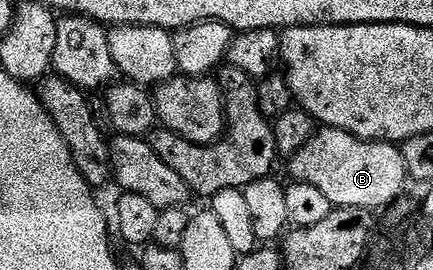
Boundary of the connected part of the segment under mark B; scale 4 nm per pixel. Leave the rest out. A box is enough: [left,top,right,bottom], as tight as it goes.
[287,127,410,209]

